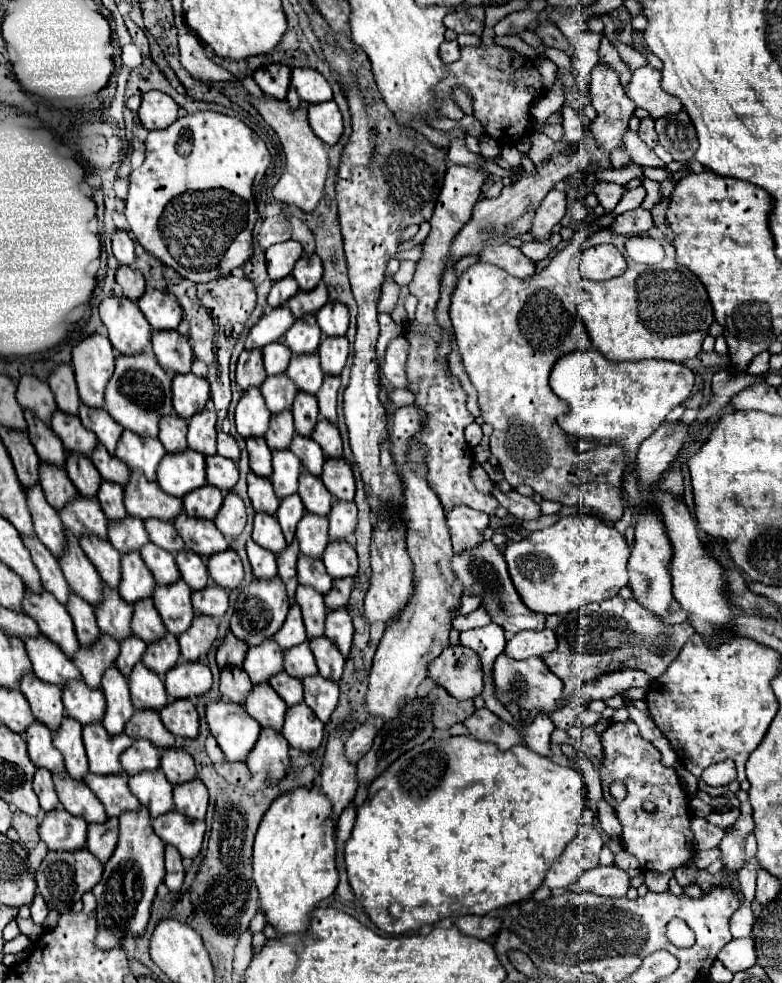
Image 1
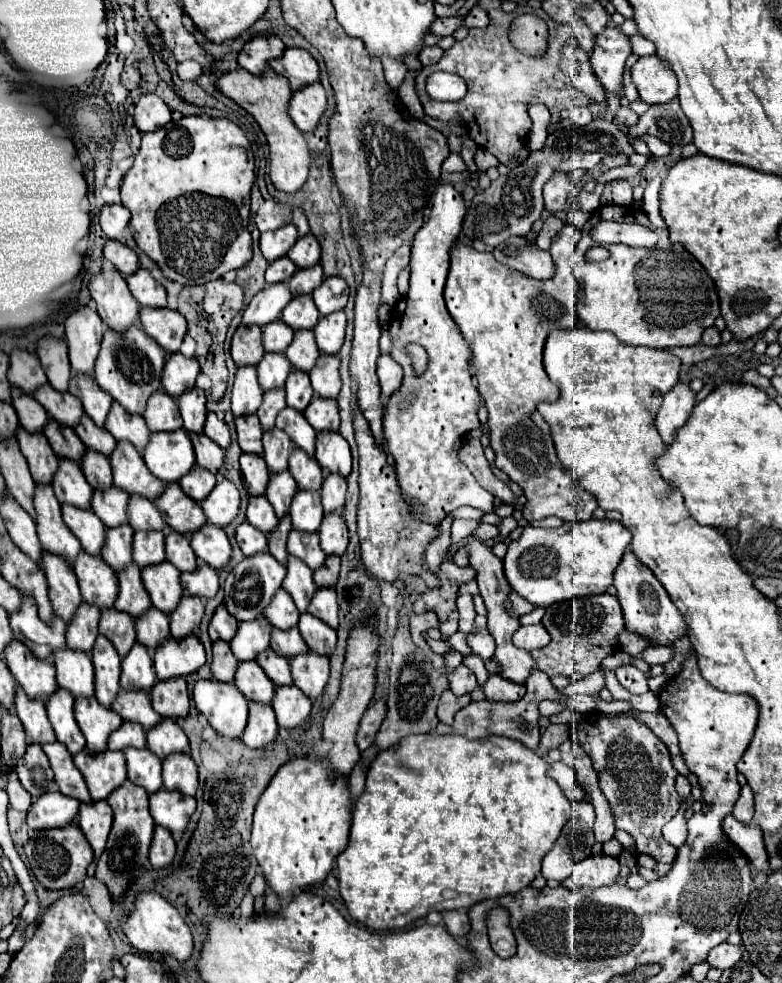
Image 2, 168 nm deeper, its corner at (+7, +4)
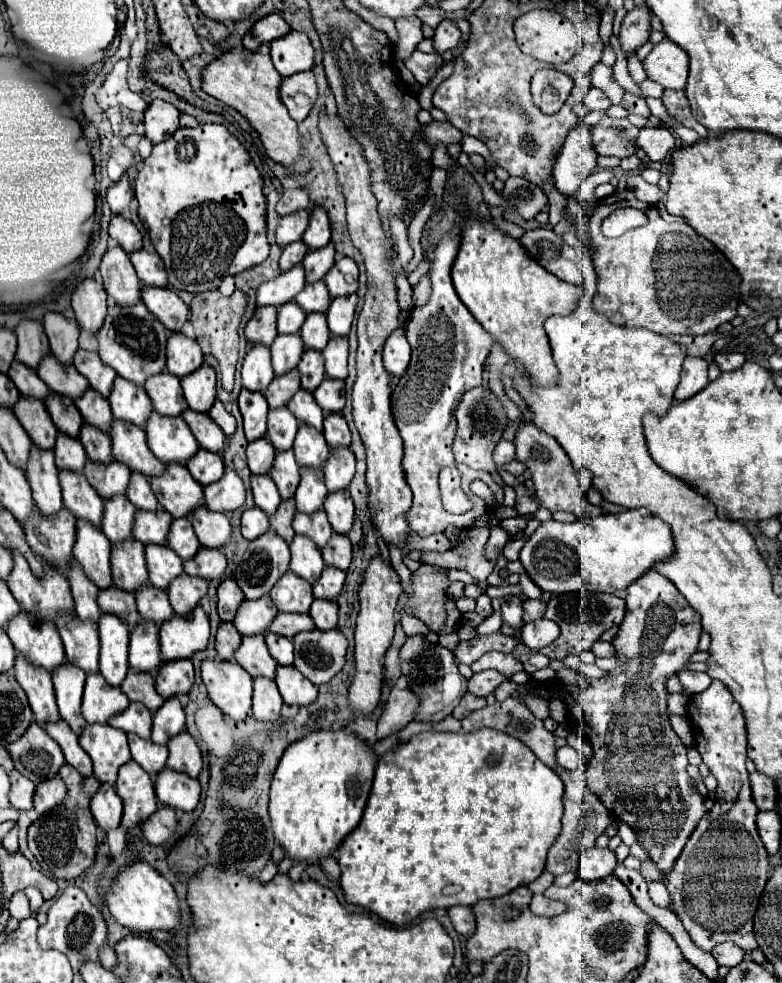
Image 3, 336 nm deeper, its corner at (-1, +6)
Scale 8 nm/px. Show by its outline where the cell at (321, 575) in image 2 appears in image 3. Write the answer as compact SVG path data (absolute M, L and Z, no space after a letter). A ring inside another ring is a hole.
M332 535L330 543L322 549L322 559L326 565L332 565L340 571L346 571L350 565L350 555L352 555L352 547L350 547L350 539L344 535Z

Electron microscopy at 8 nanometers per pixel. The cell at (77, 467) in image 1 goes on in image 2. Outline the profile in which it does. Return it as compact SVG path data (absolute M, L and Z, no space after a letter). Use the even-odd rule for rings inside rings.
M48 419L44 435L50 441L50 445L52 445L52 449L58 457L66 457L66 459L72 459L72 461L80 463L86 447L82 445L82 441L78 441L78 435L72 427L62 425L54 419Z

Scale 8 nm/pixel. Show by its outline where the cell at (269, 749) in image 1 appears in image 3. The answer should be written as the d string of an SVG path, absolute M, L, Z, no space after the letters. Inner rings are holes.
M254 679L254 711L256 721L278 721L280 719L282 697L274 681Z

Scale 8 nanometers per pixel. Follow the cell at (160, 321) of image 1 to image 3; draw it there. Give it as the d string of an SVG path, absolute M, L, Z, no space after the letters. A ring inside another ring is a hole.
M146 249L134 251L134 255L130 255L130 261L132 261L142 285L168 287L168 275L166 275L164 263L156 253L148 253Z

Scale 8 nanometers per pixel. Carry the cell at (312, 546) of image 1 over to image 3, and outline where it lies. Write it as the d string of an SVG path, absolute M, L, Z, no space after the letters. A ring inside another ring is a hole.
M302 467L300 469L300 485L294 495L296 509L300 513L312 515L322 509L326 495L328 495L328 491L324 485L322 471L310 471L308 467Z

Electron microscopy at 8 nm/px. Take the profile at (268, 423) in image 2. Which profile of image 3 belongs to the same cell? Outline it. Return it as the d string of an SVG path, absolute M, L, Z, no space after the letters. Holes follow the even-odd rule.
M292 371L290 375L282 375L282 377L274 377L274 381L270 383L270 387L266 389L264 397L268 401L270 409L280 409L286 407L288 401L294 397L294 393L300 389L300 379L298 379L298 371Z

